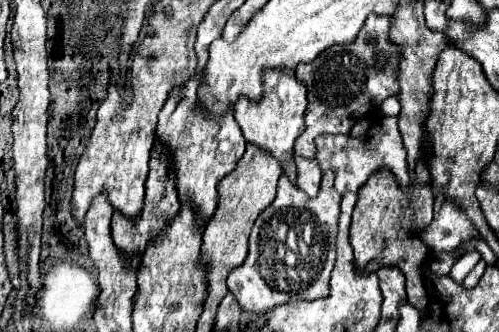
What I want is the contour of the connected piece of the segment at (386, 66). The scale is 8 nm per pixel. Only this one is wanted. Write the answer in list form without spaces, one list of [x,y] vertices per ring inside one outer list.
[[[367,16],[359,36],[353,44],[341,50],[325,50],[319,60],[311,64],[301,64],[295,70],[297,80],[307,86],[307,110],[305,110],[305,130],[295,140],[295,156],[313,158],[315,156],[315,136],[319,134],[347,134],[351,126],[361,120],[379,104],[399,92],[399,80],[395,80],[395,68],[399,68],[399,48],[389,40],[391,16]]]

